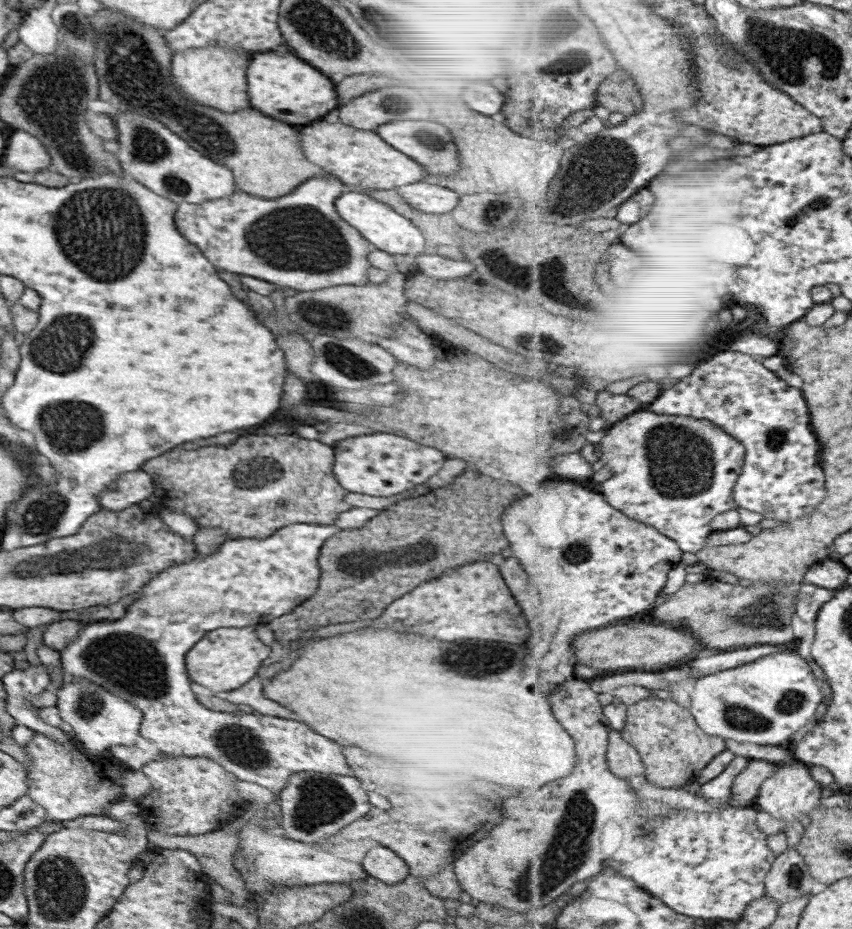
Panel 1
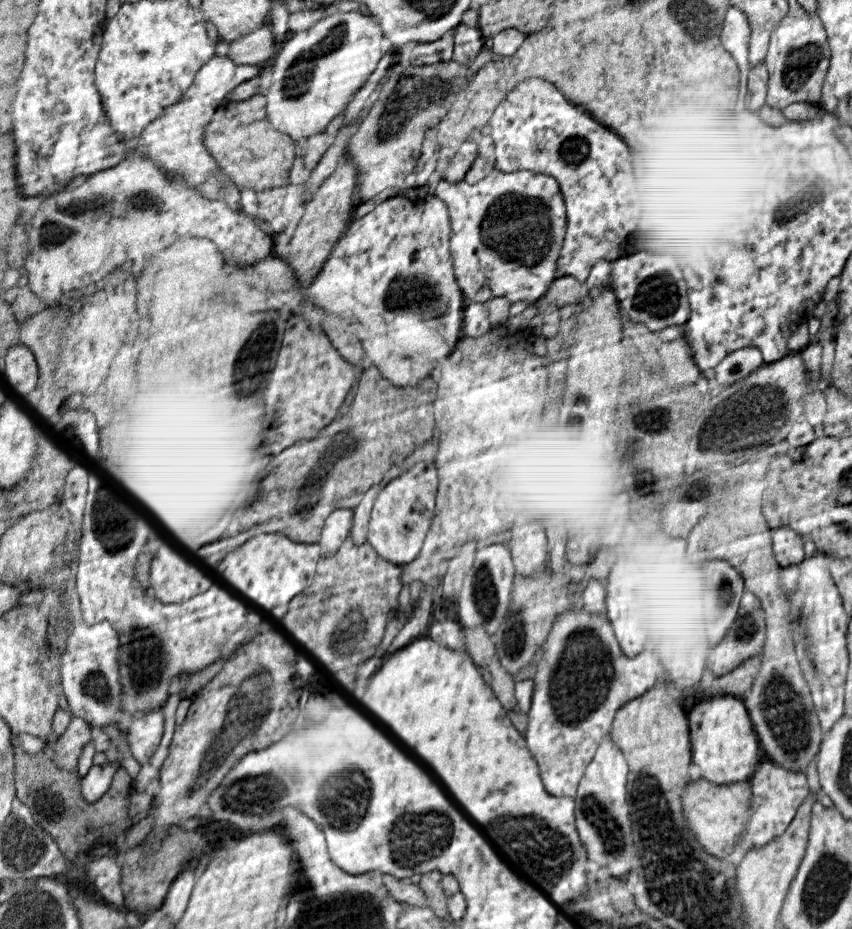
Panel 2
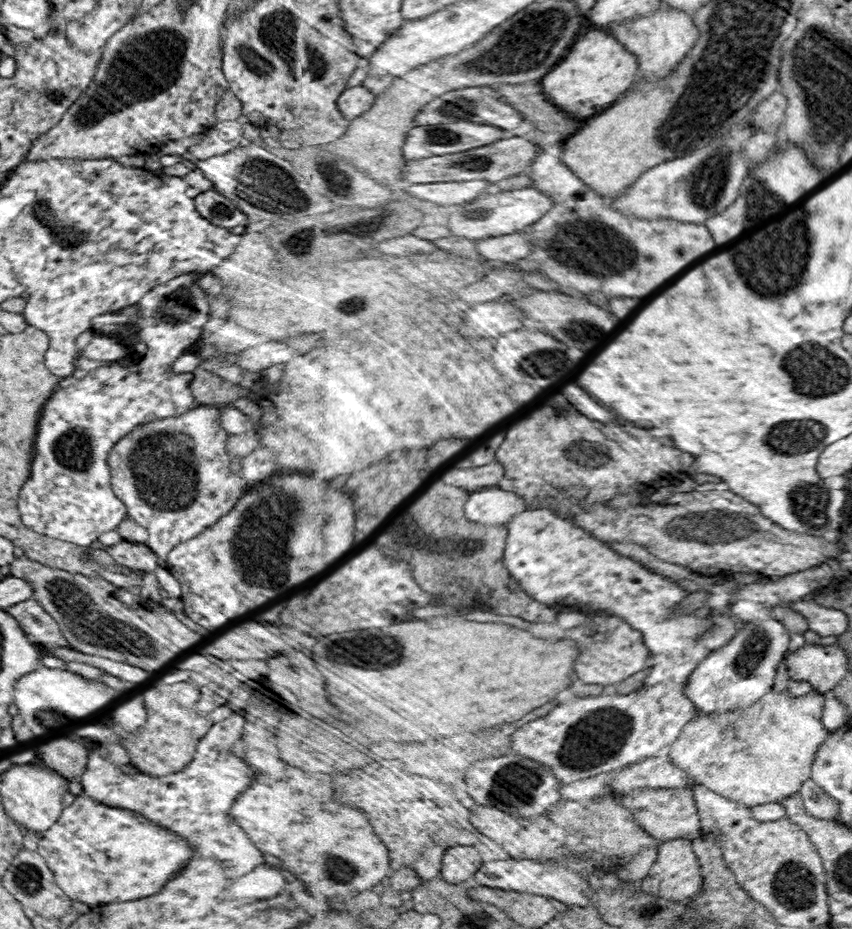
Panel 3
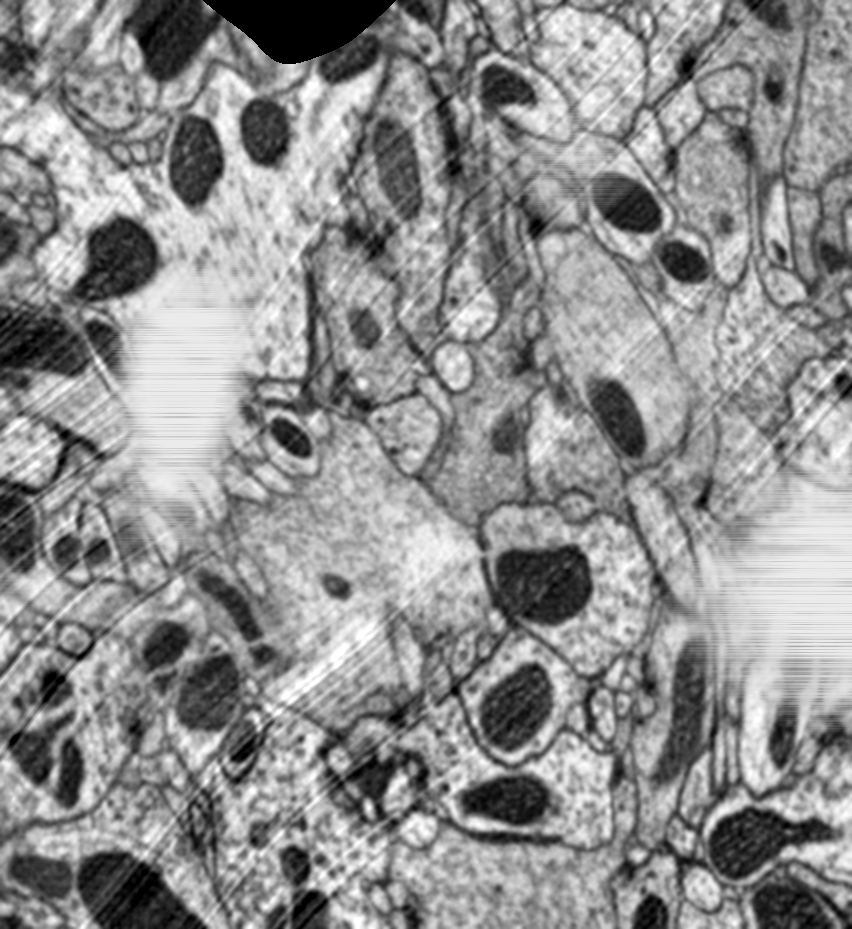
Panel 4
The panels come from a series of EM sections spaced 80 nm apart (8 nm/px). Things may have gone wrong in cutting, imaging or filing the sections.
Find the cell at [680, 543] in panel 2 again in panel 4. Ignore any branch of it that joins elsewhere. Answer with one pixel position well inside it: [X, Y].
[167, 540]

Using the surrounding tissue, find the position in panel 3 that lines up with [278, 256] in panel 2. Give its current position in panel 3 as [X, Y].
[261, 666]

